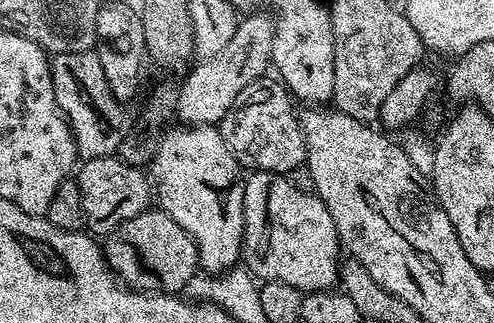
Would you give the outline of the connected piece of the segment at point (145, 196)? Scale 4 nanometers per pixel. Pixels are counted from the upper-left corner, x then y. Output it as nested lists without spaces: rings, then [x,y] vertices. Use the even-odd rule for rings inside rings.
[[[118,155],[86,158],[78,166],[77,180],[86,228],[99,235],[112,233],[121,223],[141,215],[153,201],[153,185],[148,174],[140,166],[125,163]]]

